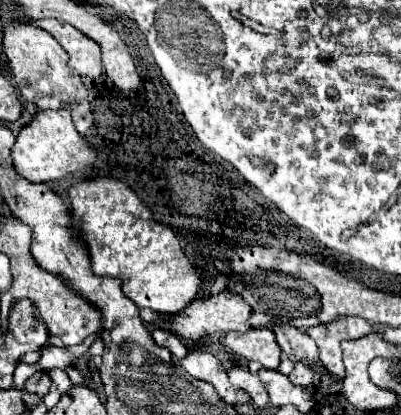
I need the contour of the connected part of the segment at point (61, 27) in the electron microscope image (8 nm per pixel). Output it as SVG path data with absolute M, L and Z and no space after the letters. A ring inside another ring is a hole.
M40 19L40 21L32 21L32 25L48 31L62 45L62 49L70 57L70 67L78 75L82 77L104 75L104 67L100 61L100 47L94 45L94 41L88 39L84 33L58 19Z

